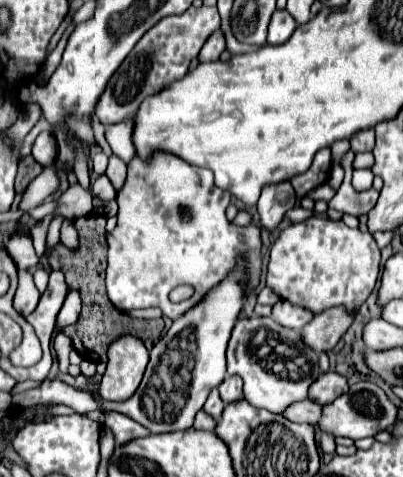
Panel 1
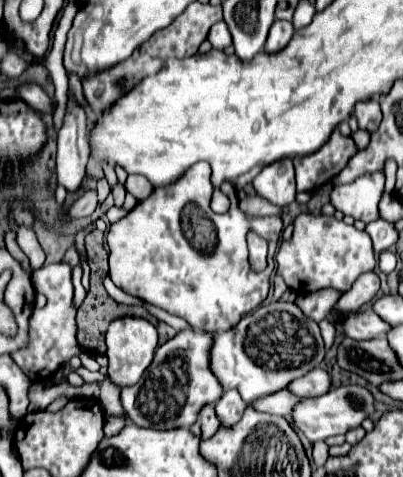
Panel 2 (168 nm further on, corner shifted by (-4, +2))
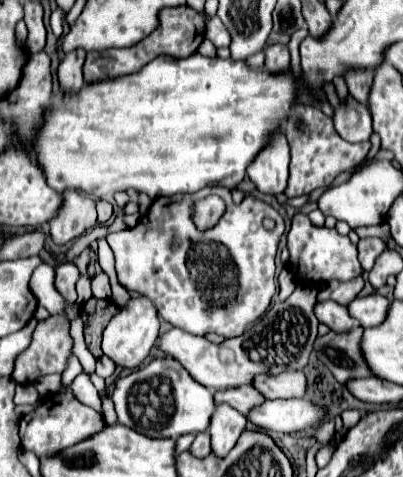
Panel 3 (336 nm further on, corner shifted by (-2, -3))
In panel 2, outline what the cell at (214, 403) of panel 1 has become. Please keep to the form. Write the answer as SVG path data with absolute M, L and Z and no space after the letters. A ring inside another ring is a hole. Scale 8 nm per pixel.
M206 405L206 407L200 411L200 425L202 425L202 439L210 439L210 437L218 431L220 421L218 421L212 405Z

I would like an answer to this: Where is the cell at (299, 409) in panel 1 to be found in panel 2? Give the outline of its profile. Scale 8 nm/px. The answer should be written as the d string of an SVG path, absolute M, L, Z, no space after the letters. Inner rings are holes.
M284 389L284 391L276 391L276 395L264 395L264 399L256 399L256 403L248 403L248 405L260 413L272 413L288 419L288 415L292 413L292 407L298 401L300 397Z

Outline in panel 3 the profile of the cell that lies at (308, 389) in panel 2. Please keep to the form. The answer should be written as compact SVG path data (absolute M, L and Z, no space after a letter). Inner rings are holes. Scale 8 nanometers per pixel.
M282 372L282 376L262 376L254 388L258 388L270 400L304 398L308 382L304 372Z

